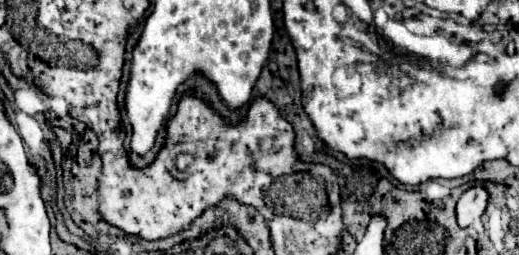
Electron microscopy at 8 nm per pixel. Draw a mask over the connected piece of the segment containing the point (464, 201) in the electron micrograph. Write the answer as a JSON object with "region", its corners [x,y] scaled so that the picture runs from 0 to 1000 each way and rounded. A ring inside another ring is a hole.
{"region":[[[909,729],[902,737],[882,800],[879,800],[879,855],[882,855],[882,878],[890,894],[898,886],[909,886],[913,871],[921,871],[933,839],[940,808],[940,745],[933,729]]]}

